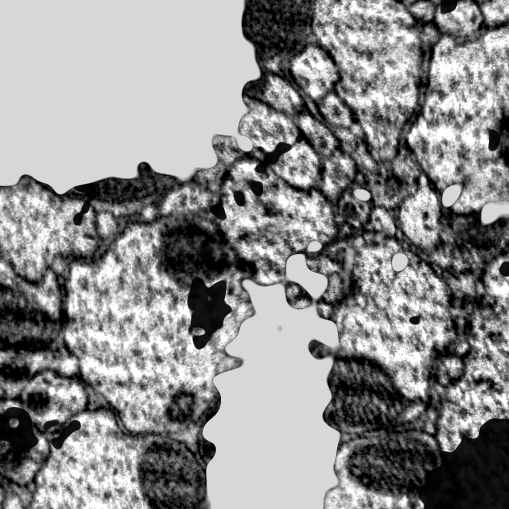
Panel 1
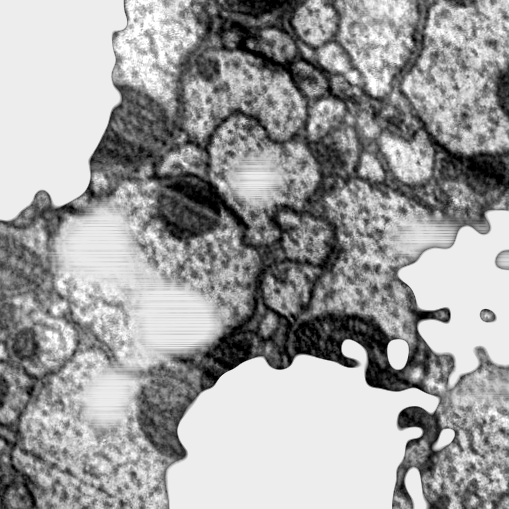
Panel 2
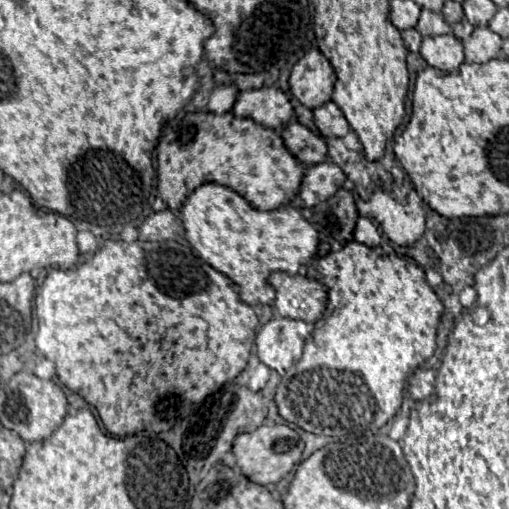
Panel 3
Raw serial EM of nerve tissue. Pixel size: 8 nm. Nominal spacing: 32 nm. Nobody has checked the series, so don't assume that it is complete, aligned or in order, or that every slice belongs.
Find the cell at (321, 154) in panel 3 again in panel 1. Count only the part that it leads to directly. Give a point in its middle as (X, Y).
(321, 139)

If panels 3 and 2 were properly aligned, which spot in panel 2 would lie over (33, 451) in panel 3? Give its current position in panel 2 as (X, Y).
(39, 383)

